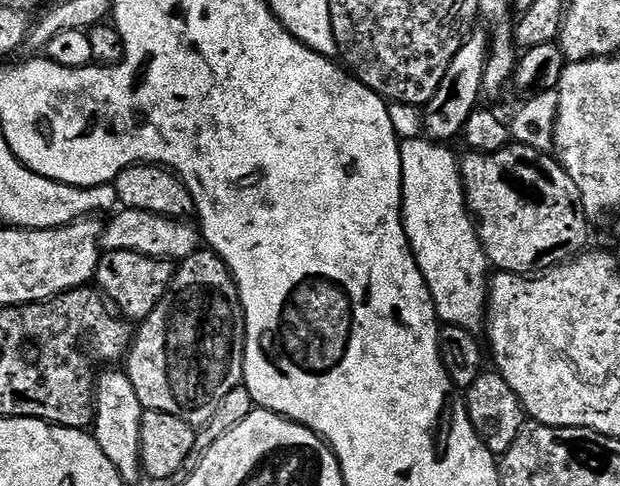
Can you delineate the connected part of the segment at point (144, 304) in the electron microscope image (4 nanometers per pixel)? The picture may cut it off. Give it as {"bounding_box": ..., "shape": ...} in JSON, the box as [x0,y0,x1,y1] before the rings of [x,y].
{"bounding_box":[94,251,173,321],"shape":[[[107,251],[99,256],[94,283],[113,308],[120,307],[119,314],[125,320],[143,321],[150,313],[154,313],[158,301],[162,301],[168,286],[172,284],[173,274],[173,264],[167,259],[151,259],[129,251]]]}

